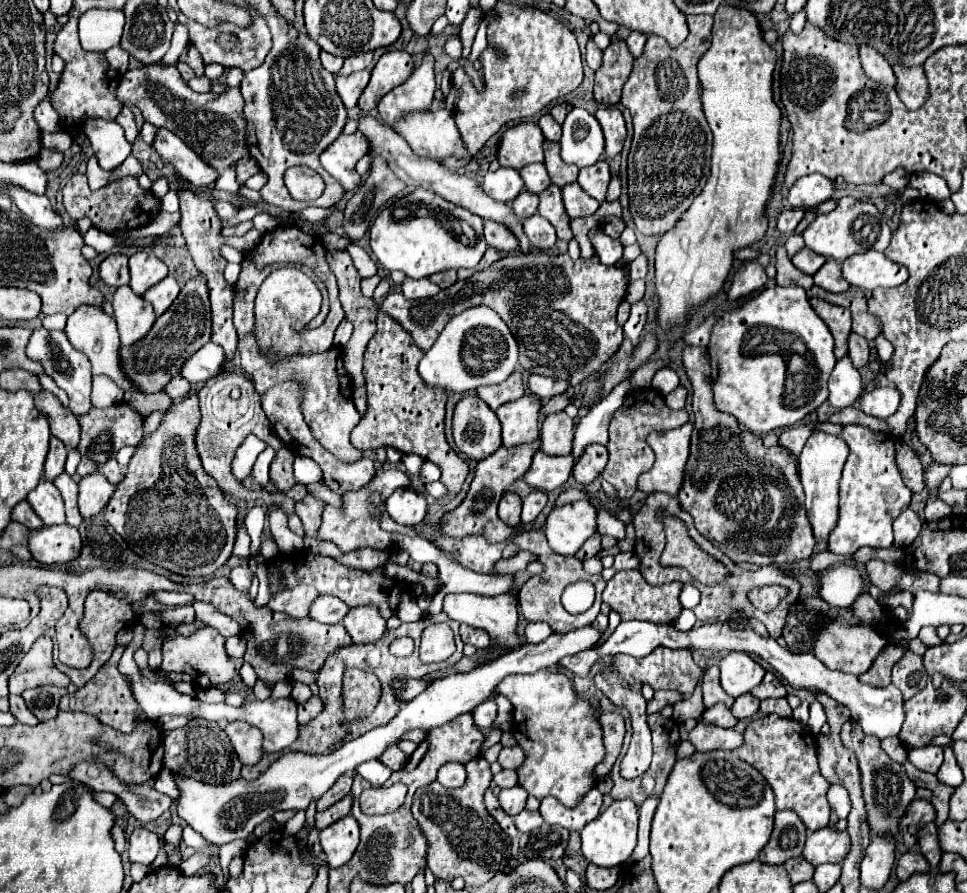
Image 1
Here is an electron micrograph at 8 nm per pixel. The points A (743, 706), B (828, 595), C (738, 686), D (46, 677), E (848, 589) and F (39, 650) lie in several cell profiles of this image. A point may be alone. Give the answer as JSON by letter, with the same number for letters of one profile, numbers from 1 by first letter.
{"A":1,"B":2,"C":3,"D":4,"E":2,"F":4}

